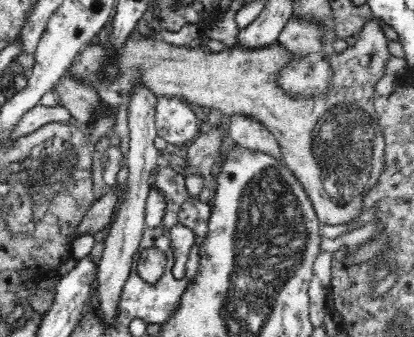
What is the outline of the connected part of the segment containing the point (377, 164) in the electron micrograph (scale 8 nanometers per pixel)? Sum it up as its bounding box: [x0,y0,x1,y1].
[66,17,392,225]

